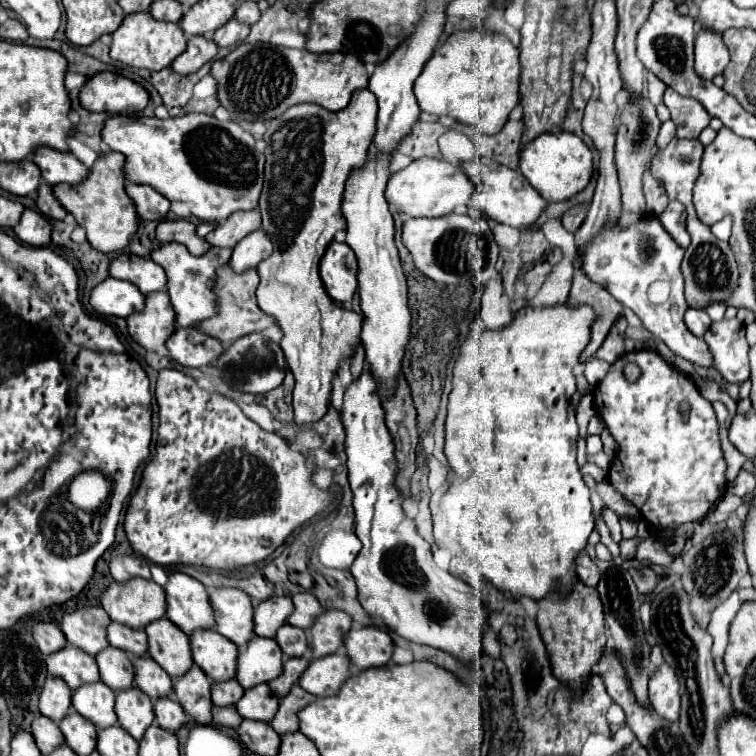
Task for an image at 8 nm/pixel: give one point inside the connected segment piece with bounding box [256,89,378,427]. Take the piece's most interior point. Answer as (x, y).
(310, 153)

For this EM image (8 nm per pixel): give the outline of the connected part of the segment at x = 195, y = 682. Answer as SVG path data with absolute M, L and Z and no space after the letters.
M192 665L192 669L188 673L178 677L174 681L172 689L174 689L176 701L184 707L186 713L192 715L192 719L196 719L198 723L204 723L204 725L208 725L212 721L210 683L198 665Z

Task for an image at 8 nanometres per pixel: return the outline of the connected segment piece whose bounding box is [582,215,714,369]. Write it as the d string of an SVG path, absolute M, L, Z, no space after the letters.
M644 217L640 219L636 225L632 225L630 229L620 229L618 225L604 229L592 243L588 243L584 257L582 257L582 271L596 283L604 285L606 291L610 291L610 295L614 295L624 307L632 309L638 319L642 321L642 325L660 341L664 341L678 357L690 361L696 367L704 367L704 369L712 369L712 353L708 351L708 345L704 343L704 339L692 335L684 323L684 311L686 307L686 299L684 299L684 279L680 273L680 261L684 257L684 249L680 249L672 237L664 231L664 227L660 225L658 217Z

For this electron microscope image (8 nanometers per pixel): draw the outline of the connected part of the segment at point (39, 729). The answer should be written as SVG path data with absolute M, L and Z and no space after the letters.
M40 715L32 721L32 737L34 737L42 755L48 755L54 747L58 747L64 741L58 725L44 715Z

